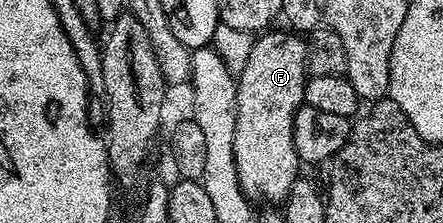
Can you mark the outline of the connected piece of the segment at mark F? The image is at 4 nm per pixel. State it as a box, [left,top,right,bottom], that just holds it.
[233,31,306,203]

